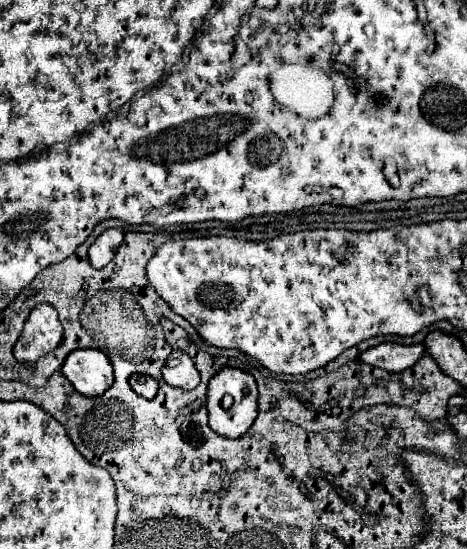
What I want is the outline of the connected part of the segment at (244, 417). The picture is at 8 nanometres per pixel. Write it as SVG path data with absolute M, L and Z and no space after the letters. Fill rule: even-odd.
M222 368L218 374L214 374L208 382L208 418L210 418L210 428L214 432L218 432L220 436L226 436L226 438L240 438L244 432L248 432L248 428L252 426L252 422L256 420L256 414L258 414L258 388L256 388L256 380L252 374L244 372L244 370L238 370L238 368ZM230 394L234 398L234 404L224 410L222 408L222 398Z

